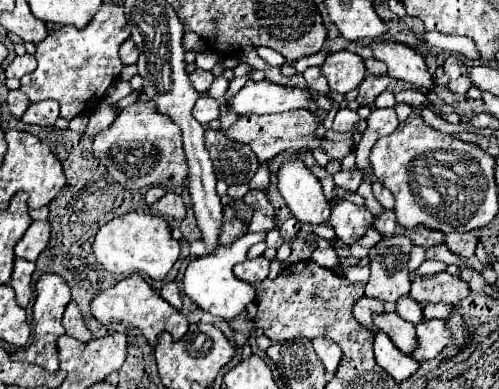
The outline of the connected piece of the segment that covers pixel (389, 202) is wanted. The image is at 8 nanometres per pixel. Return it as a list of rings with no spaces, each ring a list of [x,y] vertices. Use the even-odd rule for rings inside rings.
[[[374,180],[374,184],[372,184],[372,190],[374,190],[374,196],[376,196],[376,200],[384,206],[384,208],[394,208],[394,196],[378,182],[378,180]]]

